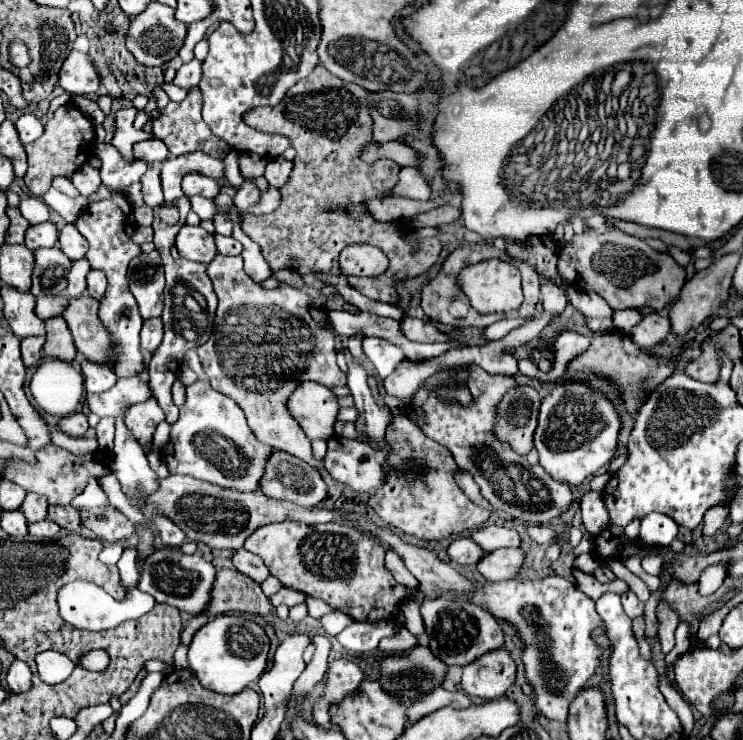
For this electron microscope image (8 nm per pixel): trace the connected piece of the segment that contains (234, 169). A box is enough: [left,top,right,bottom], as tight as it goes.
[224,150,244,190]

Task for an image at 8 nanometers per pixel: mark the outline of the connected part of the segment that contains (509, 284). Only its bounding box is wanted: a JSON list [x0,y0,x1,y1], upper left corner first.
[458,260,522,314]

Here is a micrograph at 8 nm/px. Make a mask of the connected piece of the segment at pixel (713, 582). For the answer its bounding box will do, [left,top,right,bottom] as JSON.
[698,564,726,596]

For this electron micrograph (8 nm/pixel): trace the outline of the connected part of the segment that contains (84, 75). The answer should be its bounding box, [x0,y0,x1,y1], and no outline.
[58,50,100,96]

